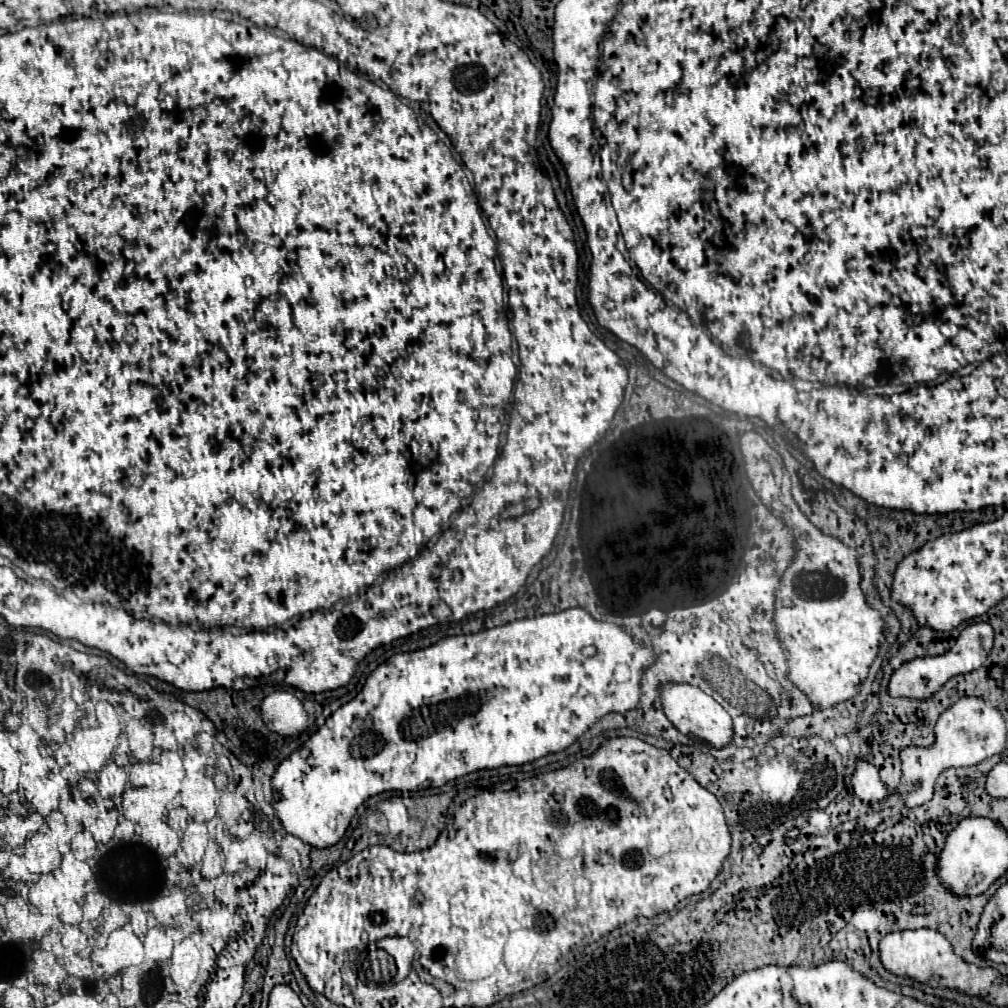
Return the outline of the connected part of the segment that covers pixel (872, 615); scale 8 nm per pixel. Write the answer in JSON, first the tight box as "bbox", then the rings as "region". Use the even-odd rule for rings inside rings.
{"bbox":[740,432,886,708],"region":[[[758,432],[742,434],[740,448],[742,448],[744,464],[746,464],[746,476],[754,488],[754,492],[758,494],[758,498],[762,500],[762,504],[766,508],[770,508],[778,516],[786,516],[786,524],[790,524],[790,528],[794,528],[794,536],[796,536],[798,552],[794,556],[792,566],[782,576],[782,584],[778,588],[778,608],[774,614],[774,626],[778,628],[778,636],[782,636],[782,642],[786,644],[786,650],[790,652],[788,676],[820,708],[830,708],[834,704],[846,702],[860,692],[860,686],[868,676],[870,664],[874,662],[874,658],[884,642],[884,636],[886,636],[886,632],[884,632],[886,624],[884,624],[882,614],[866,602],[866,594],[860,588],[862,574],[860,574],[858,552],[854,548],[846,546],[840,538],[820,532],[804,516],[804,512],[796,506],[796,502],[790,494],[790,476],[788,476],[786,468],[774,470],[776,460],[772,460],[772,456],[776,458],[778,454],[768,446],[768,442]]]}

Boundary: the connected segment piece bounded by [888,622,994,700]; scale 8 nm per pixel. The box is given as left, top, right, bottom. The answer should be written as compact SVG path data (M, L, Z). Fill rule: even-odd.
M985 622L970 624L960 632L958 640L956 640L956 644L952 646L950 652L946 652L942 656L934 656L934 658L916 658L916 660L910 660L910 662L902 664L892 674L890 684L888 684L888 692L894 698L906 697L928 700L951 677L966 674L982 666L986 662L990 650L992 650L992 644L994 644L994 630L992 630L990 624Z

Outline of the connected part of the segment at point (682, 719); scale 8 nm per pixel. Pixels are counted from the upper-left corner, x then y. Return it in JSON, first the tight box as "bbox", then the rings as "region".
{"bbox":[662,684,732,748],"region":[[[664,684],[662,686],[662,706],[668,720],[686,736],[696,736],[714,748],[724,748],[732,742],[732,718],[730,714],[708,694],[692,684]]]}

